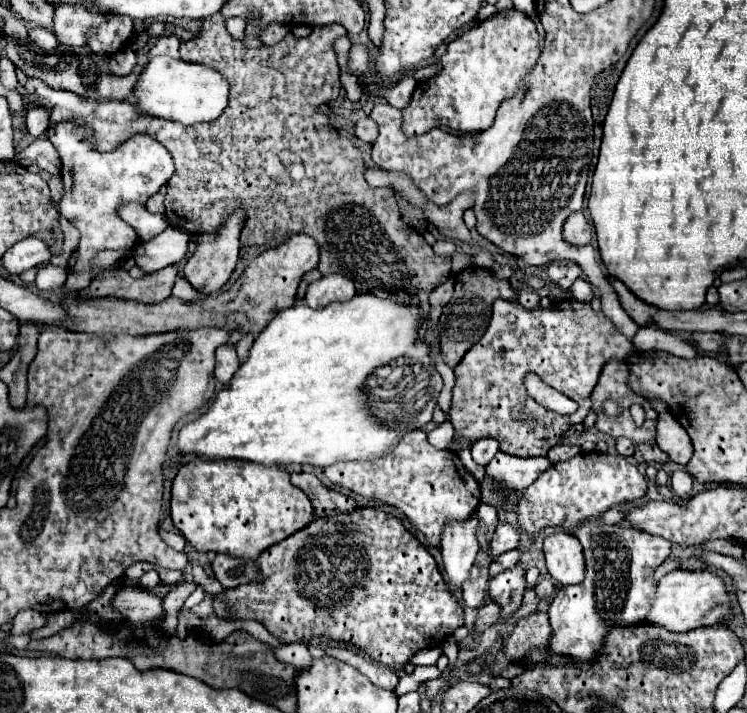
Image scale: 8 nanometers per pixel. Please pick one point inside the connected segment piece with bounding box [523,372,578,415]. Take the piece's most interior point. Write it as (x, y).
(548, 397)

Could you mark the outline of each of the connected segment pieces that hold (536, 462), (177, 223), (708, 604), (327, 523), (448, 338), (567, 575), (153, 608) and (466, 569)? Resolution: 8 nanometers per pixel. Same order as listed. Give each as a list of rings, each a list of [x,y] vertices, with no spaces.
[[[497,452],[495,458],[487,464],[481,500],[491,504],[491,500],[495,498],[491,492],[489,494],[485,492],[487,484],[503,484],[507,488],[523,490],[523,488],[531,486],[531,482],[535,482],[539,478],[539,474],[549,468],[549,464],[551,462],[545,456],[541,456],[541,458],[517,458],[517,456],[505,454],[505,452]]]
[[[213,14],[203,20],[199,34],[193,40],[181,42],[179,54],[187,62],[199,62],[207,68],[221,72],[229,82],[229,106],[225,112],[213,120],[193,126],[183,126],[177,122],[165,122],[151,118],[135,110],[129,102],[95,102],[89,98],[79,98],[65,90],[53,90],[37,78],[27,78],[25,82],[25,104],[35,104],[49,112],[49,128],[71,122],[77,128],[89,126],[93,132],[93,146],[101,152],[115,150],[119,144],[127,142],[129,136],[147,134],[159,140],[175,160],[175,176],[167,182],[165,196],[165,218],[173,228],[181,228],[189,234],[201,234],[215,230],[233,208],[243,206],[247,210],[245,228],[241,230],[241,244],[245,246],[265,246],[273,238],[287,238],[295,232],[305,232],[313,236],[321,246],[319,270],[321,274],[345,274],[353,278],[359,294],[373,294],[387,300],[397,300],[397,304],[409,304],[411,298],[419,300],[419,310],[423,312],[423,322],[417,328],[421,342],[425,342],[429,326],[429,294],[447,280],[451,270],[451,256],[437,256],[431,246],[423,240],[417,230],[403,224],[399,216],[399,206],[393,190],[377,188],[373,190],[365,182],[365,162],[361,150],[351,144],[349,138],[341,140],[341,134],[331,126],[329,116],[319,112],[323,100],[335,100],[341,90],[339,64],[333,44],[337,38],[345,36],[345,28],[317,26],[307,38],[295,38],[287,34],[275,46],[263,46],[259,50],[247,50],[239,40],[233,40],[225,30],[225,18]]]
[[[673,570],[665,574],[655,592],[655,602],[645,616],[647,624],[667,628],[669,632],[689,632],[699,626],[711,626],[717,622],[723,622],[725,616],[731,616],[729,608],[729,594],[725,590],[725,584],[719,576],[703,570],[703,572],[685,572],[685,570]]]
[[[355,508],[353,512],[345,512],[345,514],[333,514],[327,518],[315,518],[311,524],[307,524],[303,530],[291,534],[289,538],[281,540],[279,544],[273,544],[273,548],[267,548],[265,552],[259,554],[259,558],[255,560],[257,570],[261,574],[259,582],[251,582],[251,584],[243,584],[237,586],[233,590],[225,590],[221,594],[217,594],[213,598],[213,612],[217,618],[223,620],[257,620],[261,622],[277,640],[289,644],[289,642],[309,642],[311,638],[329,638],[329,640],[343,640],[349,644],[355,644],[357,648],[361,648],[367,656],[371,656],[375,662],[391,666],[401,670],[419,650],[425,648],[437,648],[443,646],[449,636],[463,624],[463,608],[457,604],[455,596],[447,590],[437,564],[433,560],[433,556],[405,530],[405,526],[401,524],[401,520],[381,512],[381,510],[373,510],[373,508]]]
[[[469,266],[463,272],[459,272],[455,276],[455,294],[451,298],[451,302],[443,308],[443,316],[441,316],[441,352],[443,352],[443,360],[447,366],[455,368],[461,358],[465,356],[465,352],[479,342],[479,338],[483,336],[489,318],[491,318],[491,304],[495,298],[505,298],[505,300],[515,300],[515,292],[511,290],[507,280],[499,280],[495,278],[495,274],[487,268],[477,268],[477,266]]]
[[[553,532],[543,540],[547,570],[561,584],[579,584],[585,576],[583,548],[573,534]]]
[[[121,588],[113,598],[113,608],[131,624],[145,624],[165,616],[161,596],[141,588]]]
[[[473,514],[465,522],[449,522],[449,526],[445,526],[441,536],[441,554],[443,554],[445,572],[449,576],[451,588],[457,594],[463,590],[463,584],[469,580],[475,556],[479,552],[475,538],[477,524],[479,520]]]

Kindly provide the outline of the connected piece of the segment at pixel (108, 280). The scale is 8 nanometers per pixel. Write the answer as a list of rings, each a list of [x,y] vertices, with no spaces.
[[[167,266],[159,272],[147,274],[141,280],[129,276],[127,270],[117,268],[97,276],[85,290],[85,298],[121,298],[137,300],[143,304],[155,304],[169,298],[171,288],[177,280],[177,266]]]

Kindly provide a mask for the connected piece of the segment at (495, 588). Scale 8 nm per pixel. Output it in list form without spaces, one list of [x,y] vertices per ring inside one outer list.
[[[523,562],[515,564],[509,570],[499,572],[489,584],[489,596],[501,606],[501,616],[505,616],[505,618],[521,606],[523,592],[525,592]]]

